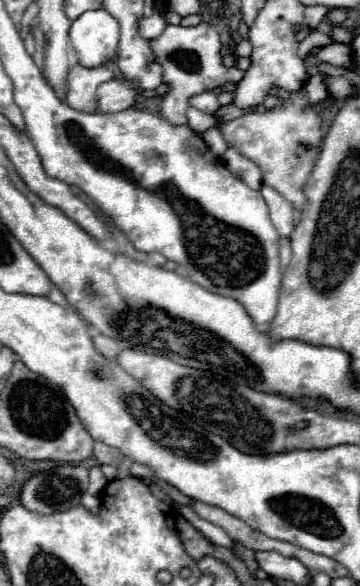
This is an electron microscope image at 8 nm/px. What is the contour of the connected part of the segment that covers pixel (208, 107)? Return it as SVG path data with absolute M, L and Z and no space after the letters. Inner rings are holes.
M202 92L202 94L198 94L198 96L192 96L192 98L190 98L190 104L192 104L194 108L198 108L200 112L204 112L204 114L214 114L214 112L220 108L218 98L216 98L214 92Z

